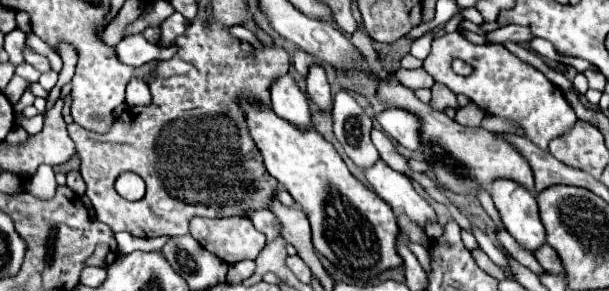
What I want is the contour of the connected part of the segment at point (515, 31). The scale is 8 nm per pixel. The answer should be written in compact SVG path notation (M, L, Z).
M506 25L498 31L492 31L486 35L488 41L494 41L494 43L504 43L504 41L516 41L520 45L526 45L534 39L534 35L530 33L528 27L522 27L522 25Z

